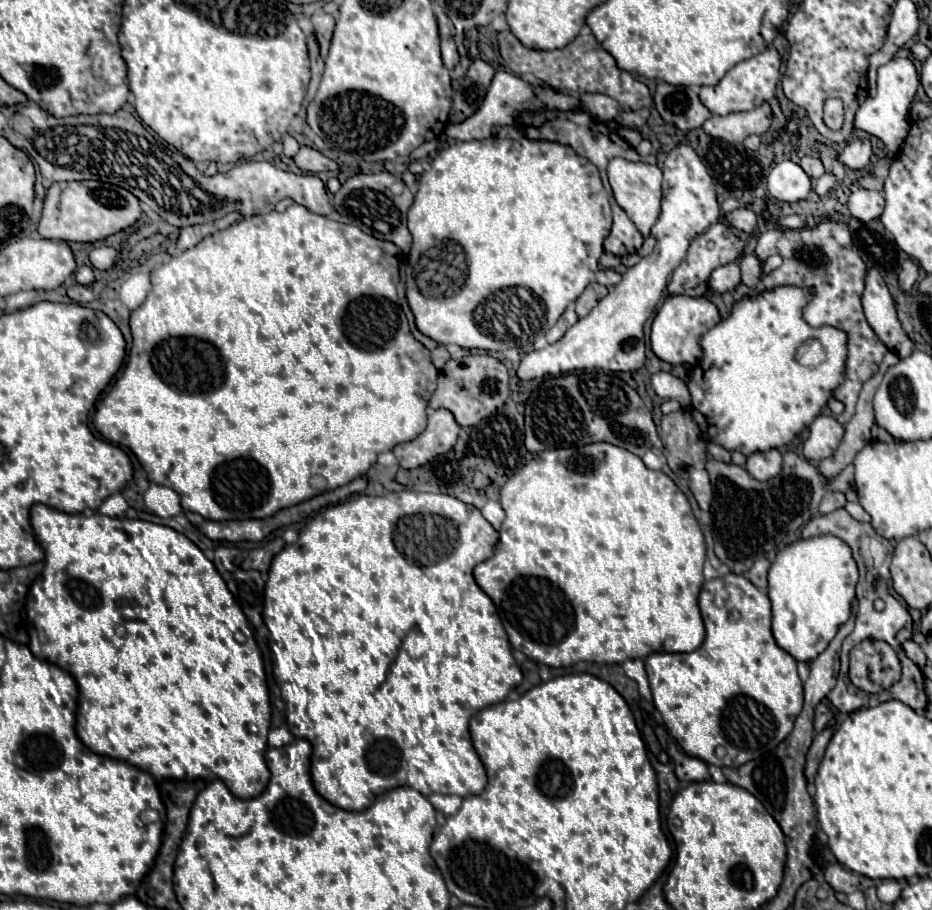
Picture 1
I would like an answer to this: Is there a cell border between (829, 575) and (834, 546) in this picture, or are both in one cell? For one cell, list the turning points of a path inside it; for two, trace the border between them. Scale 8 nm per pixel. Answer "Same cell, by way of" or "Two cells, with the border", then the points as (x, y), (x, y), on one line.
Same cell, by way of (831, 561)

